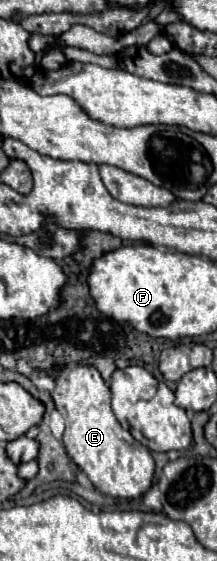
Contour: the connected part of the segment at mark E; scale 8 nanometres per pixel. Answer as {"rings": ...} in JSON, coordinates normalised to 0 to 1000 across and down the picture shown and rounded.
{"rings":[[[341,652],[323,660],[258,656],[258,692],[240,699],[258,731],[304,749],[295,799],[313,813],[396,841],[415,859],[525,888],[654,884],[710,852],[710,820],[691,802],[571,770],[507,724],[507,688],[470,677],[433,652]]]}

